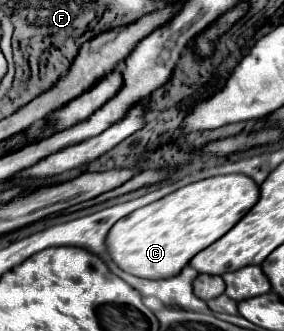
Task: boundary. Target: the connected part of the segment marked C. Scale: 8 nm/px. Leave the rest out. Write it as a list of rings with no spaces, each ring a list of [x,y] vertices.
[[[219,175],[189,183],[117,221],[107,235],[111,259],[127,273],[145,279],[177,275],[193,255],[223,237],[259,199],[259,187],[247,175]]]

